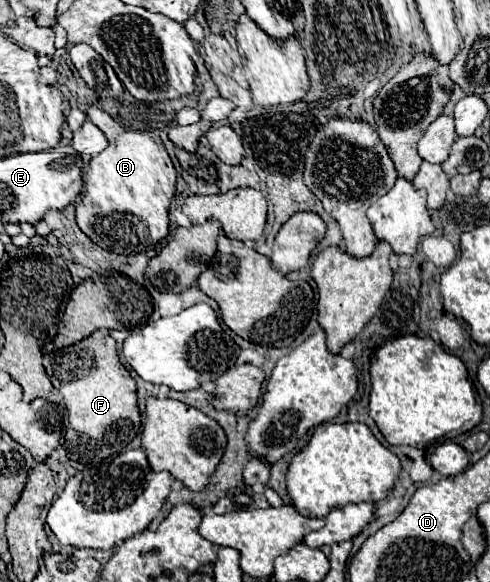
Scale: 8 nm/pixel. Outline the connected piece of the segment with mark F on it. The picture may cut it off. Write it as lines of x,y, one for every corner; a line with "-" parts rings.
99,329
87,339
51,351
43,359
53,387
63,395
69,413
69,429
65,433
67,457
77,463
97,465
103,459
121,453
139,433
141,415
137,409
137,387
129,371
117,357
115,339

